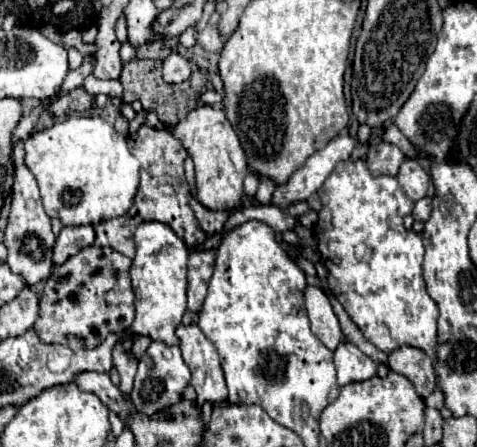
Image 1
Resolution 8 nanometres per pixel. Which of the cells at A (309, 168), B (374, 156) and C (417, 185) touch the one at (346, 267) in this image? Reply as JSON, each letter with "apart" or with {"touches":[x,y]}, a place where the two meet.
{"A":{"touches":[330,173]},"B":{"touches":[374,175]},"C":{"touches":[403,190]}}

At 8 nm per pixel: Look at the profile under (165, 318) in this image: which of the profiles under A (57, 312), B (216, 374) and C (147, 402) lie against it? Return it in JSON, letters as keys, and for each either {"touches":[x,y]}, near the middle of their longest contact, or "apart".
{"A":{"touches":[132,294]},"B":{"touches":[176,335]},"C":{"touches":[165,343]}}

